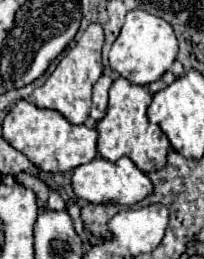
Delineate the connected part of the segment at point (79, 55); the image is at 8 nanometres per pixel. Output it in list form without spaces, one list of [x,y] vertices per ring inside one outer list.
[[[90,23],[90,27],[82,33],[82,37],[76,41],[76,45],[60,59],[54,73],[46,79],[46,83],[38,89],[34,89],[30,101],[44,109],[54,109],[62,113],[70,123],[82,125],[90,115],[90,99],[92,99],[92,87],[102,75],[102,45],[104,45],[104,31],[98,23]]]

